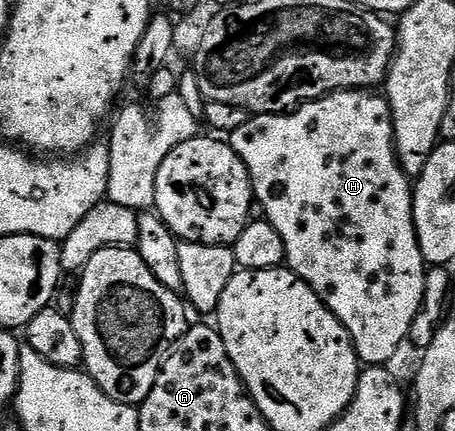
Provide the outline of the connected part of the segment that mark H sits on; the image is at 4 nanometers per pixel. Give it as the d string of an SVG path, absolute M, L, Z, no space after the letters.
M345 89L338 93L330 93L326 97L319 97L316 101L306 101L295 111L287 113L262 113L249 116L238 131L230 135L232 150L242 159L248 172L248 182L252 185L254 201L257 206L264 208L263 216L282 235L284 256L287 268L297 273L300 278L322 299L322 303L346 327L352 337L356 354L361 362L368 367L387 366L398 343L408 339L411 321L418 315L423 302L424 276L426 262L422 251L418 247L416 228L412 218L412 190L409 177L404 174L400 161L396 158L396 145L392 141L392 112L387 100L383 96L362 89Z

